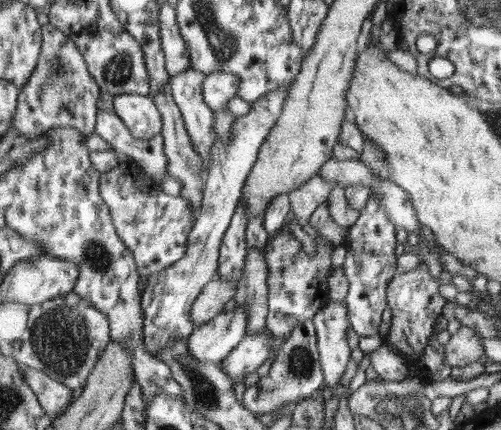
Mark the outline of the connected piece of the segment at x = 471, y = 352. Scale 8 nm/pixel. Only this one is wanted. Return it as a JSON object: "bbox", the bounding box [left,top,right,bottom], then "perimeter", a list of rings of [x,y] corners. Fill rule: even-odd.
{"bbox":[444,326,485,368],"perimeter":[[[467,326],[460,327],[451,335],[451,339],[444,344],[444,352],[444,362],[451,368],[464,367],[485,354],[480,333]]]}

